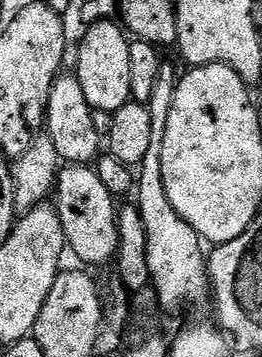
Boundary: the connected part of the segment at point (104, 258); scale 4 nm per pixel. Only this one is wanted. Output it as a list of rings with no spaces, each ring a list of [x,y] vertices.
[[[66,165],[59,172],[56,182],[56,208],[60,215],[60,223],[64,223],[64,235],[69,252],[75,253],[81,264],[86,265],[106,265],[115,260],[118,256],[118,209],[116,208],[116,198],[110,194],[108,187],[100,183],[100,175],[97,168],[84,165]]]

